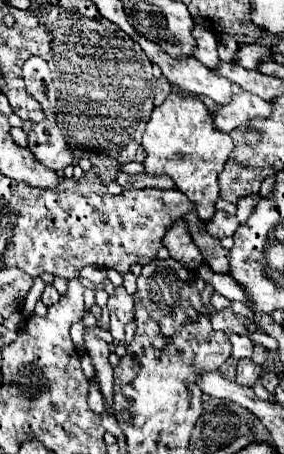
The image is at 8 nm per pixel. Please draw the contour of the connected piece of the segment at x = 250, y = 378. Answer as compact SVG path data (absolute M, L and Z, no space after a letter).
M239 359L237 361L237 383L251 387L261 375L261 365L257 365L253 359Z

